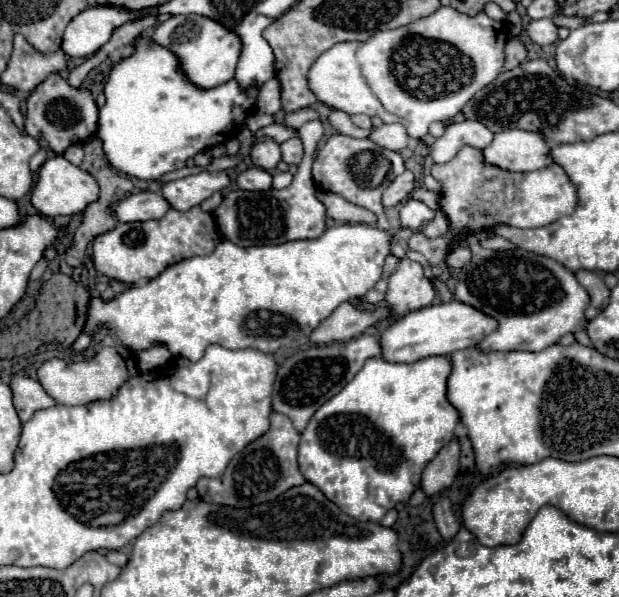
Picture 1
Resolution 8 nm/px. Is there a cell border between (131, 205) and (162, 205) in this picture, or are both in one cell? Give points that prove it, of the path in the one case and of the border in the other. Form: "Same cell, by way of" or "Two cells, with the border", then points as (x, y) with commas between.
Same cell, by way of (146, 207)

